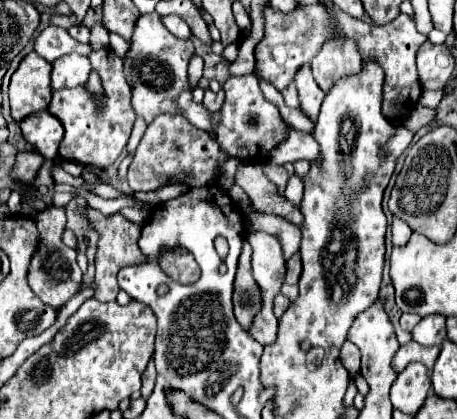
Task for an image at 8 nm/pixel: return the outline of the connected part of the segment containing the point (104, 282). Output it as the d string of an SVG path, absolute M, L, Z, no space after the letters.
M93 208L87 210L87 216L95 224L99 236L101 236L99 238L99 246L97 246L97 254L95 254L95 266L97 266L97 272L95 272L95 284L97 284L95 298L99 302L111 302L111 300L117 298L117 294L121 290L119 284L117 284L117 272L123 266L141 264L145 260L141 250L139 250L139 246L137 246L137 240L139 240L139 234L141 234L141 226L135 226L133 222L129 222L121 214L103 216L99 210L93 210Z

